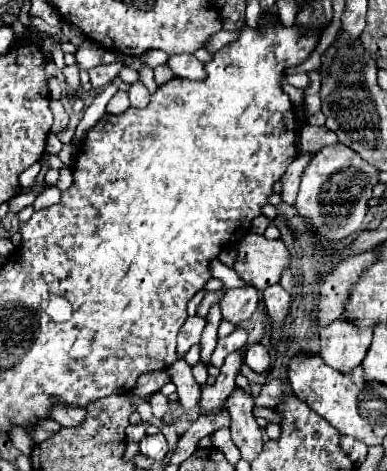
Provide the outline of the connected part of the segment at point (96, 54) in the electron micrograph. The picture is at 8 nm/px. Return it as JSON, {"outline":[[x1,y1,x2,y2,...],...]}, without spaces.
{"outline":[[87,38,76,52,76,62,82,70,90,70,90,68,102,64,104,54,106,54,106,50,98,42]]}

